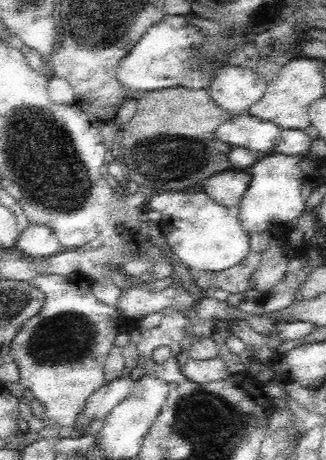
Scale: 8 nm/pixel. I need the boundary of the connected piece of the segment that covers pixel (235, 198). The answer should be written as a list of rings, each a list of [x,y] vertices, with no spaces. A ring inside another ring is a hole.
[[[237,169],[233,172],[224,170],[217,176],[213,175],[203,184],[202,188],[217,204],[231,208],[240,204],[249,189],[251,178],[253,176],[249,172],[241,172]]]

